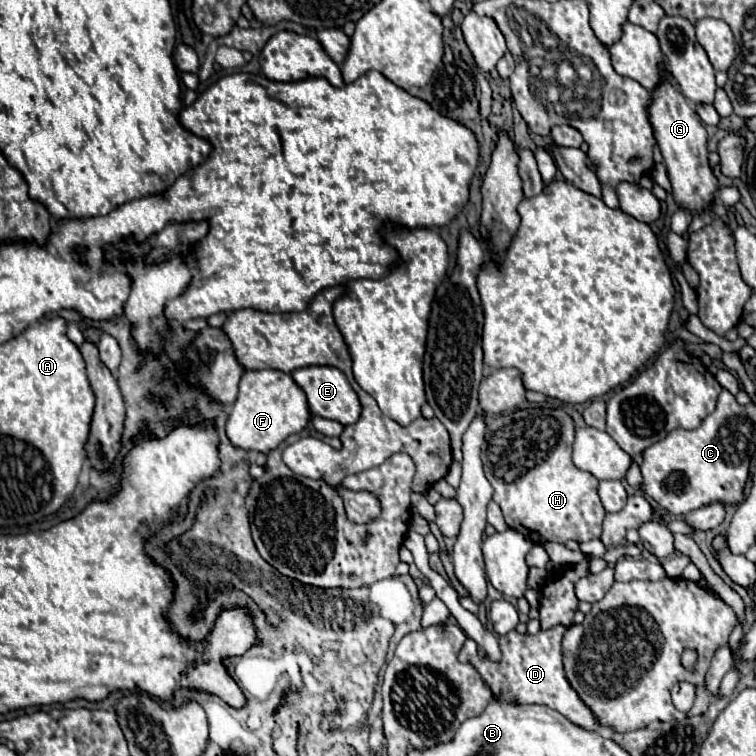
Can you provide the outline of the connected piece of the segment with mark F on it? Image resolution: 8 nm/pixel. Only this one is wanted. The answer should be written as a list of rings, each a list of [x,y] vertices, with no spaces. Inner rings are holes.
[[[263,369],[263,371],[245,371],[239,383],[237,401],[231,407],[225,433],[233,447],[245,451],[269,453],[279,443],[283,443],[289,435],[299,433],[309,423],[309,407],[303,391],[293,383],[291,375]]]

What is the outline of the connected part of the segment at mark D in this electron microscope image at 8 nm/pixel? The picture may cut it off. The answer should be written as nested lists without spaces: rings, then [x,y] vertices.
[[[555,625],[551,629],[539,631],[537,635],[519,633],[513,629],[499,639],[501,653],[503,653],[499,661],[491,661],[489,657],[479,657],[475,641],[467,639],[459,651],[459,659],[461,663],[469,663],[479,671],[481,679],[489,685],[495,699],[505,703],[507,701],[517,703],[517,705],[545,705],[565,715],[571,723],[587,731],[597,731],[603,725],[597,723],[597,717],[593,715],[593,711],[589,711],[589,707],[581,703],[581,697],[577,695],[577,691],[569,687],[569,679],[565,679],[563,657],[561,657],[561,639],[565,631],[567,631],[565,625]]]

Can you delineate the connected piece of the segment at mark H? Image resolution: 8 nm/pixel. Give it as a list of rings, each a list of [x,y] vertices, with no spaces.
[[[549,407],[517,409],[509,415],[499,415],[487,427],[481,459],[485,477],[495,489],[493,501],[501,507],[509,529],[519,531],[521,535],[525,535],[525,539],[533,543],[543,541],[567,543],[569,539],[585,543],[601,537],[601,523],[605,517],[605,509],[597,495],[599,481],[591,473],[585,473],[573,465],[571,461],[573,437],[575,437],[573,419],[563,409],[549,409]]]

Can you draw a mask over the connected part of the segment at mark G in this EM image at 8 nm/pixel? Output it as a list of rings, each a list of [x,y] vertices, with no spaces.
[[[667,69],[661,71],[661,81],[651,91],[651,103],[647,107],[647,115],[653,127],[657,145],[661,149],[661,155],[665,159],[665,167],[667,167],[667,173],[673,185],[675,201],[697,213],[705,211],[717,193],[717,179],[713,177],[709,161],[707,161],[707,153],[709,153],[707,131],[701,125],[701,119],[695,113],[695,109],[681,95],[673,75]]]

